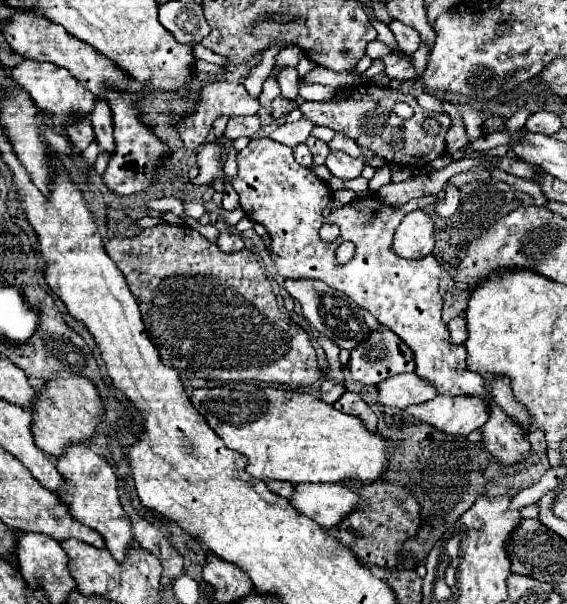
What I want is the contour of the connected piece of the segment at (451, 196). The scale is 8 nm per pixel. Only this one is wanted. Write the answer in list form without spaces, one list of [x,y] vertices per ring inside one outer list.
[[[447,183],[445,189],[443,189],[443,197],[437,203],[435,211],[437,211],[439,217],[449,217],[449,215],[455,213],[457,203],[459,203],[459,189],[453,183]]]

